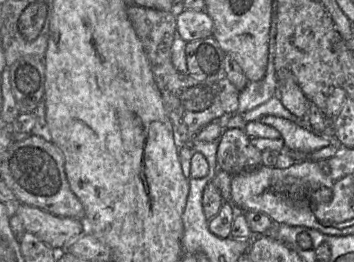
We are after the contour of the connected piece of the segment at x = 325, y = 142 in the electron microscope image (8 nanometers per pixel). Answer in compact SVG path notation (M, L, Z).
M272 115L263 116L256 121L260 121L279 131L284 139L285 150L294 154L308 155L316 150L336 143L332 131L329 128L329 121L327 129L322 134L318 134L288 119Z

